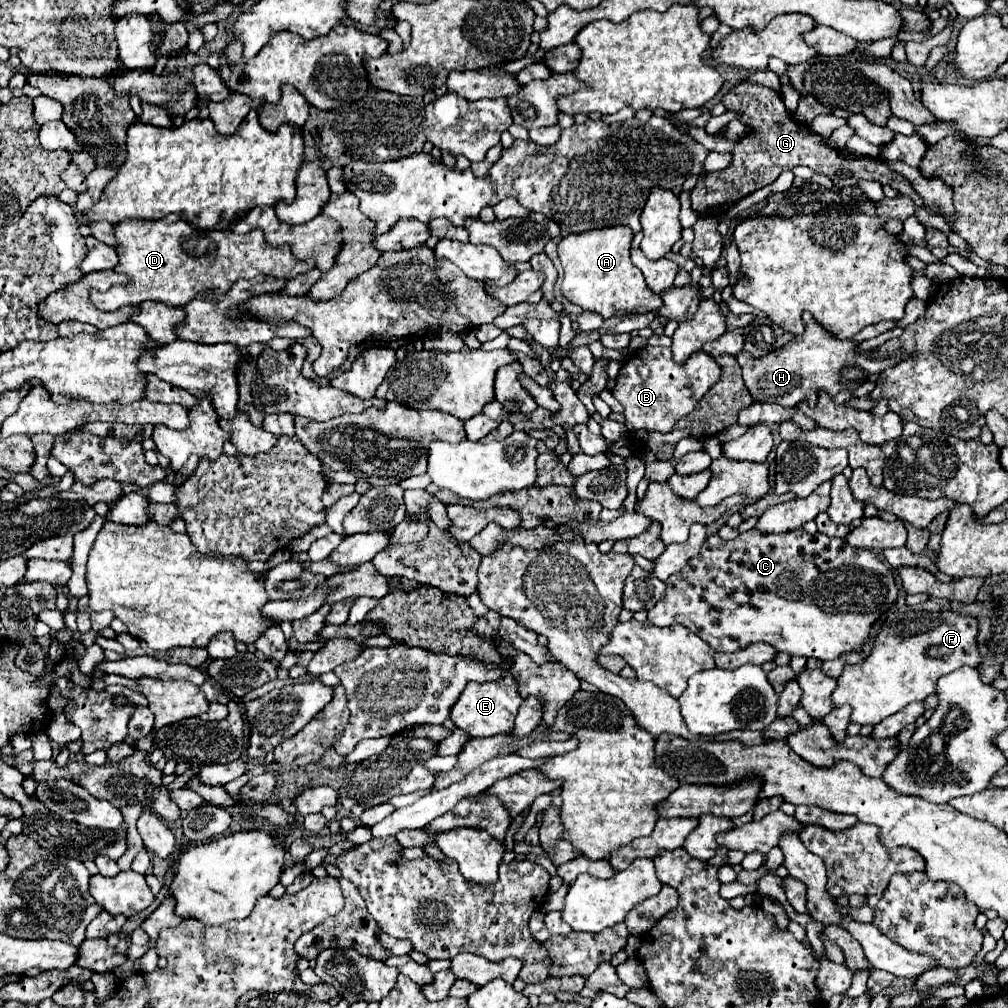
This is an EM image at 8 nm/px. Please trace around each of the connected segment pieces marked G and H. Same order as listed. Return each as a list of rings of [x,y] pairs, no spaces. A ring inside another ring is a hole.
[[[742,82],[736,88],[732,88],[724,98],[722,98],[726,110],[738,112],[738,118],[742,124],[746,124],[750,130],[746,136],[736,140],[736,148],[732,150],[732,162],[728,168],[712,174],[704,174],[694,190],[690,192],[692,196],[692,210],[700,216],[710,216],[718,218],[722,216],[728,208],[732,208],[738,200],[744,196],[752,194],[754,190],[772,184],[782,170],[792,170],[796,166],[808,166],[816,174],[826,174],[834,180],[844,178],[844,170],[850,172],[850,178],[856,180],[876,180],[882,186],[890,184],[892,188],[900,190],[904,196],[910,196],[916,204],[922,204],[920,194],[914,190],[912,182],[904,178],[902,174],[894,172],[888,164],[874,160],[874,158],[856,158],[856,160],[846,160],[842,154],[828,146],[822,136],[812,132],[806,124],[800,124],[784,106],[782,96],[770,88],[756,86]]]
[[[804,312],[802,320],[804,320],[804,332],[794,336],[794,340],[790,340],[784,348],[762,358],[754,358],[746,350],[742,350],[736,356],[742,368],[744,384],[750,396],[754,398],[754,402],[770,402],[770,404],[780,404],[782,408],[792,408],[800,400],[804,400],[808,393],[817,394],[817,390],[823,390],[834,396],[842,388],[846,388],[846,384],[842,384],[838,378],[838,372],[844,366],[856,366],[866,370],[868,374],[878,374],[886,368],[886,366],[878,366],[880,360],[876,358],[876,354],[858,352],[852,340],[832,338],[820,324],[814,322],[814,318],[808,312]]]

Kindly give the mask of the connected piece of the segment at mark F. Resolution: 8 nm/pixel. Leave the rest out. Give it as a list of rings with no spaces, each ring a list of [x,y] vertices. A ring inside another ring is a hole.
[[[928,600],[916,606],[900,606],[896,614],[882,622],[870,654],[860,664],[846,664],[832,694],[832,706],[852,706],[852,722],[876,726],[884,718],[900,712],[910,702],[934,694],[936,680],[960,666],[978,666],[976,650],[978,622],[972,616],[960,616]]]

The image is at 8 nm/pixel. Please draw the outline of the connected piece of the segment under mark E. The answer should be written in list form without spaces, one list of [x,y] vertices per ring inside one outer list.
[[[508,670],[508,676],[502,676],[500,680],[492,682],[468,682],[464,692],[460,694],[460,700],[452,706],[450,718],[452,722],[468,732],[470,736],[494,736],[494,734],[508,734],[514,726],[514,716],[518,712],[518,706],[522,704],[520,694],[516,692],[514,676]]]

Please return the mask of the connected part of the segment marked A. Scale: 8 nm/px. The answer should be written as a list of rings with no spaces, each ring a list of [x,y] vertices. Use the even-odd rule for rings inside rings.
[[[610,226],[562,238],[558,244],[558,256],[564,268],[564,298],[582,310],[598,312],[604,318],[658,310],[662,306],[660,296],[646,286],[642,272],[630,262],[630,242],[632,230],[628,226]]]

